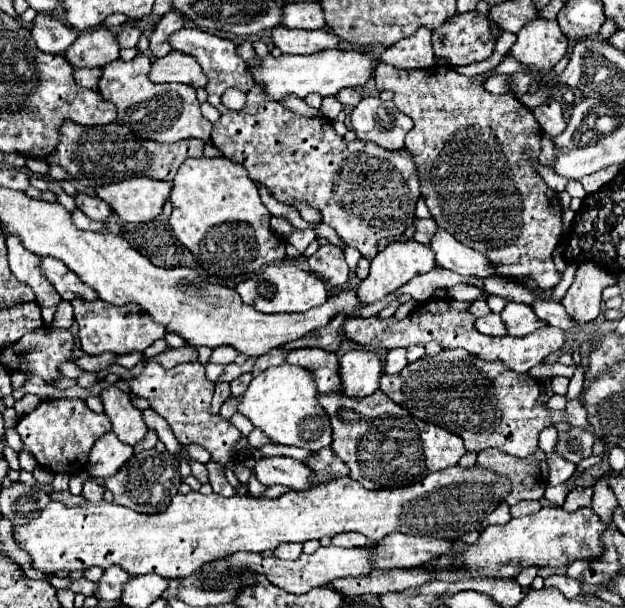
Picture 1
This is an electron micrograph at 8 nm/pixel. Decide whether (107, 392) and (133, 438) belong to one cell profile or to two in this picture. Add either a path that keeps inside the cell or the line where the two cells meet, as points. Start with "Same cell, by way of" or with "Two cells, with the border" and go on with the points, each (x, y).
Same cell, by way of (121, 420)

